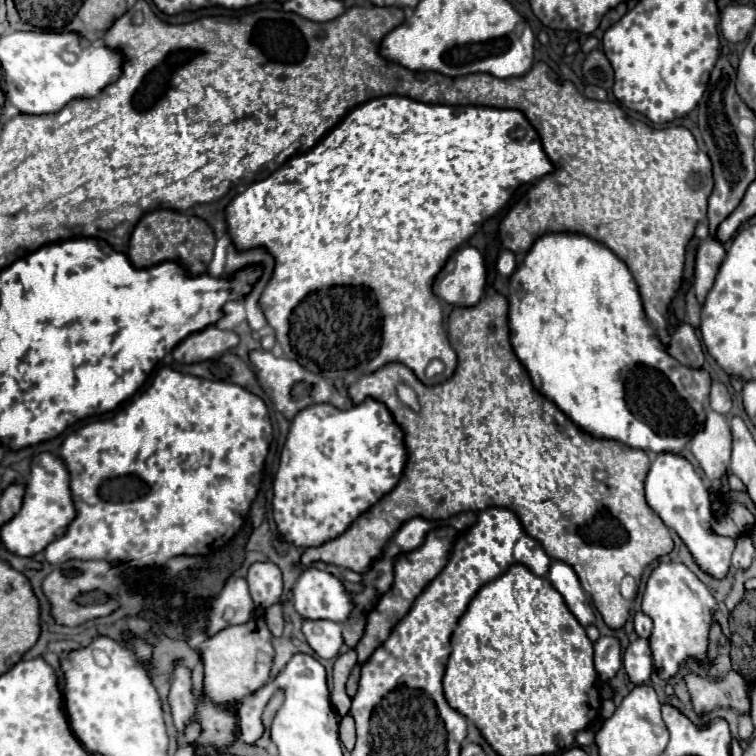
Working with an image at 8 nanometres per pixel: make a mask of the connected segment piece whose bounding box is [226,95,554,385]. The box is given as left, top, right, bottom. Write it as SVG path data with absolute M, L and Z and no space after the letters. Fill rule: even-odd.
M386 95L386 97L376 97L366 101L366 105L358 105L358 109L352 109L332 131L328 131L328 135L320 139L320 143L314 149L310 149L304 155L292 157L270 177L252 183L244 193L240 193L226 207L226 221L228 221L232 241L236 243L238 249L252 249L252 247L264 245L276 259L274 275L260 297L260 305L264 309L268 323L276 329L276 339L282 345L284 355L288 359L296 357L296 361L306 365L310 371L314 373L320 371L324 377L332 381L354 381L350 379L350 373L354 371L358 371L358 377L360 377L380 369L390 361L398 361L408 365L422 383L434 385L434 383L446 381L456 369L456 353L450 347L448 335L444 331L442 303L432 291L432 283L436 275L444 267L446 259L456 251L456 247L466 243L478 231L478 225L482 225L482 221L494 217L512 199L518 187L534 183L552 171L554 167L550 165L550 159L542 149L536 129L530 125L526 115L518 109L496 109L496 107L480 107L480 105L464 105L464 107L428 105L408 97ZM516 127L526 129L526 137L520 141L512 139L510 135L510 131ZM432 359L444 361L446 371L442 375L436 375L434 379L428 379L424 375L424 369Z

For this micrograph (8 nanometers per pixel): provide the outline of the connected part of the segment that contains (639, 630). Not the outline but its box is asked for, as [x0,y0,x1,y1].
[634,613,652,639]

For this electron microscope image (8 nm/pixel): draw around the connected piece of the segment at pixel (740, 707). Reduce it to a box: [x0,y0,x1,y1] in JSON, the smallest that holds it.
[684,671,750,717]

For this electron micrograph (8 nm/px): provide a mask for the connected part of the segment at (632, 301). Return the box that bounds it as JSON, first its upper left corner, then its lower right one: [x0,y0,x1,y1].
[510,233,710,453]

